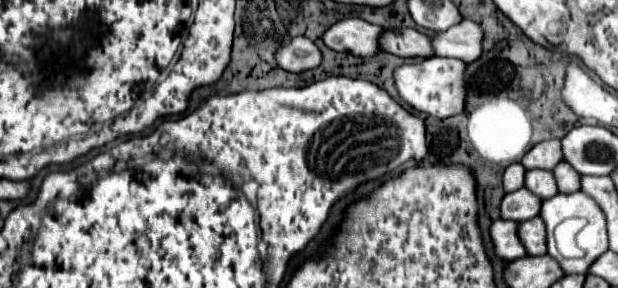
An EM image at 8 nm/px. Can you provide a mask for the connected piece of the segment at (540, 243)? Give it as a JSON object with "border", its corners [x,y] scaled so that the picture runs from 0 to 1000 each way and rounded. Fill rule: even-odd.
{"border":[[[866,750],[853,771],[843,771],[840,826],[859,889],[885,882],[885,806],[882,806],[882,785],[872,750]]]}

